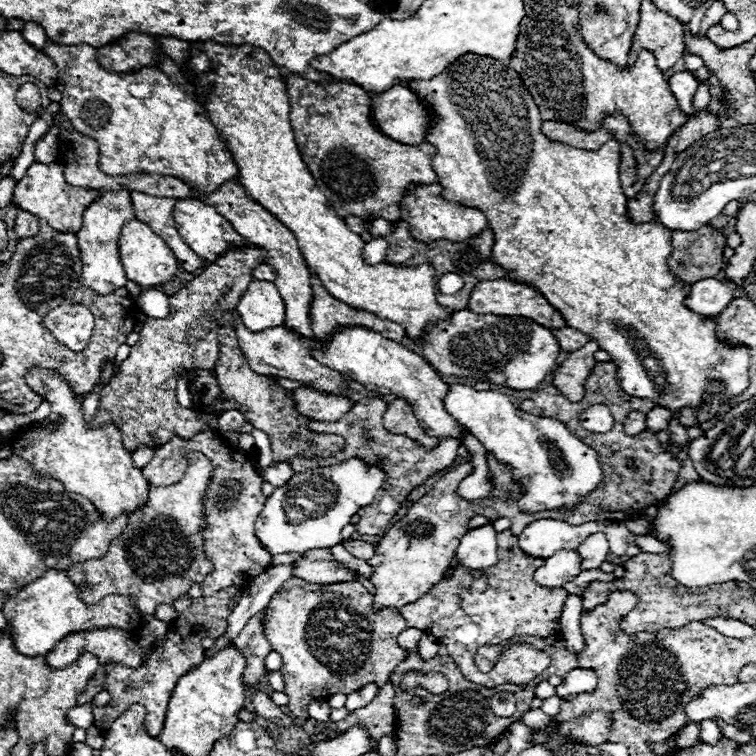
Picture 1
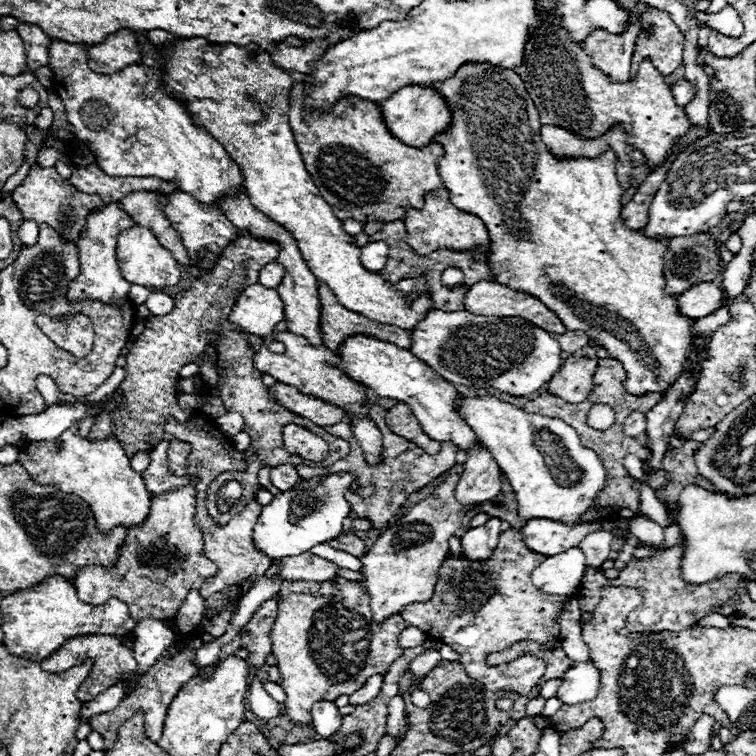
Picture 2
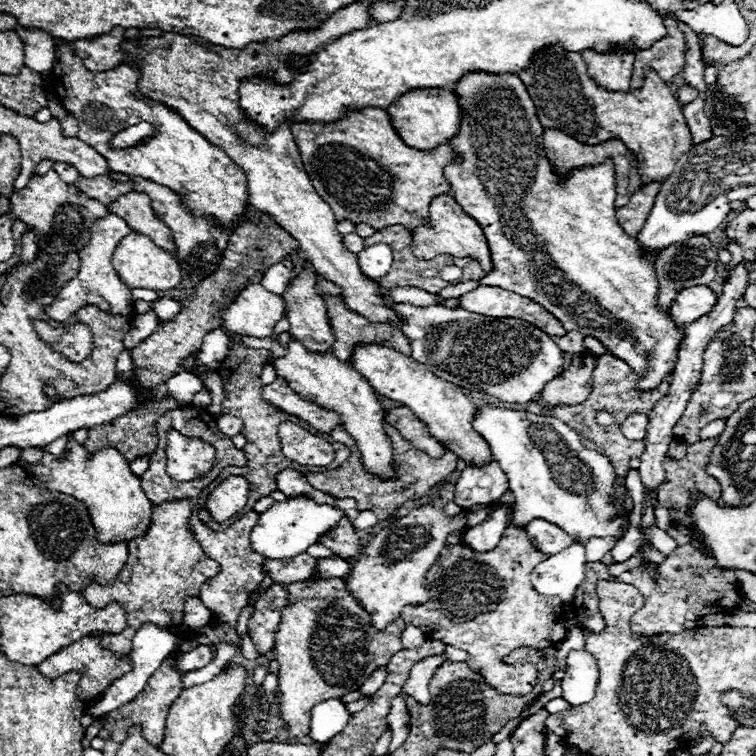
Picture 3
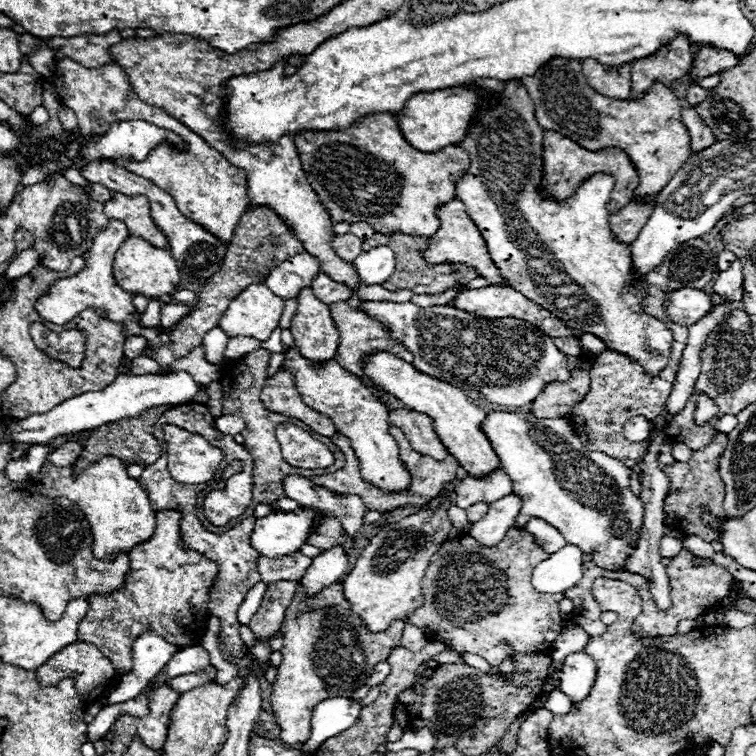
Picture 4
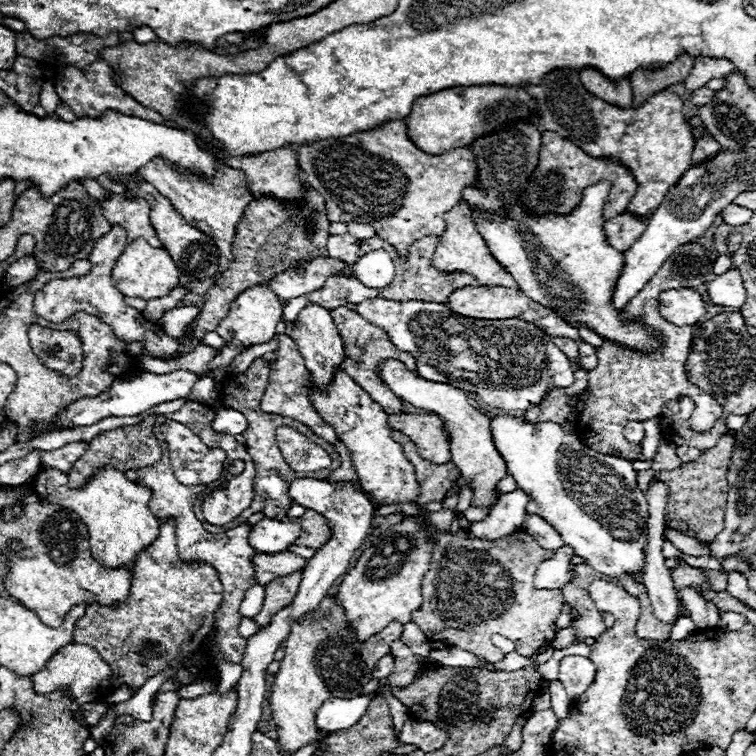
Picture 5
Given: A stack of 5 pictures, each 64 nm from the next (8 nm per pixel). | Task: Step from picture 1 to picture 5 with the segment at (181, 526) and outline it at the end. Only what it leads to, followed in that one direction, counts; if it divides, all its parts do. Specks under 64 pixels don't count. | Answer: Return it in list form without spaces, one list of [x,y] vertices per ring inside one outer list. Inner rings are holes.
[[[170,520],[160,526],[160,536],[156,538],[156,542],[136,558],[128,600],[118,608],[102,608],[98,604],[88,606],[86,614],[76,622],[74,642],[88,644],[100,652],[102,660],[106,660],[106,664],[112,668],[112,680],[108,682],[114,690],[120,686],[130,686],[132,692],[138,692],[138,688],[142,688],[146,680],[156,676],[156,672],[162,672],[168,664],[172,664],[172,660],[188,652],[200,650],[200,644],[210,634],[210,628],[214,624],[214,612],[218,610],[220,602],[222,602],[222,584],[218,580],[218,574],[214,572],[212,566],[186,564],[180,560],[176,550],[174,524]],[[152,642],[158,644],[160,654],[144,658],[142,650]]]

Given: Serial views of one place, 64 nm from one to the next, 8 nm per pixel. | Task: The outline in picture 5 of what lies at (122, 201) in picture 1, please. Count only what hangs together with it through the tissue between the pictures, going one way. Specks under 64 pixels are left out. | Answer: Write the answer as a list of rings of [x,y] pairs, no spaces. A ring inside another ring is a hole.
[[[112,226],[112,230],[108,234],[104,234],[98,242],[96,242],[96,248],[92,250],[92,256],[88,258],[90,264],[92,264],[92,270],[88,276],[84,278],[68,278],[68,280],[54,280],[54,282],[48,282],[38,294],[36,294],[36,300],[34,300],[34,310],[46,318],[46,320],[52,320],[52,322],[60,322],[68,316],[72,316],[76,310],[84,310],[84,312],[92,312],[98,320],[104,320],[106,324],[112,324],[114,332],[116,332],[116,338],[118,340],[124,340],[124,344],[130,344],[130,342],[140,342],[144,344],[144,356],[152,356],[152,358],[162,358],[162,360],[168,360],[168,358],[174,358],[180,354],[180,344],[176,340],[172,340],[168,334],[164,334],[160,330],[158,334],[158,326],[144,320],[142,312],[130,308],[124,304],[124,296],[114,288],[112,284],[112,268],[118,260],[118,256],[124,252],[124,246],[126,246],[126,234],[120,226]]]

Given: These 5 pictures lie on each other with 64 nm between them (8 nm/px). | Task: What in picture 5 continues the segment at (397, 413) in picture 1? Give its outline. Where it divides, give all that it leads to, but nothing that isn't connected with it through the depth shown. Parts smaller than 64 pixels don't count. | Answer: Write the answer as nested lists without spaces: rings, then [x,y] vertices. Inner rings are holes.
[[[396,414],[388,418],[390,430],[406,434],[418,448],[418,454],[434,464],[446,464],[450,458],[450,442],[444,422],[426,414]]]

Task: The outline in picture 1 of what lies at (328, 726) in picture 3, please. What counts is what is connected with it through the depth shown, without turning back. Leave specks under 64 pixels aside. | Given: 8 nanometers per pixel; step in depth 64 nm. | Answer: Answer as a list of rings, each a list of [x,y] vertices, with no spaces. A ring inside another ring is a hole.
[[[324,700],[312,702],[312,704],[308,706],[308,714],[310,714],[310,718],[316,720],[316,722],[322,722],[322,724],[330,724],[330,722],[332,722],[332,720],[330,720],[330,706],[328,706],[328,702],[324,702]]]

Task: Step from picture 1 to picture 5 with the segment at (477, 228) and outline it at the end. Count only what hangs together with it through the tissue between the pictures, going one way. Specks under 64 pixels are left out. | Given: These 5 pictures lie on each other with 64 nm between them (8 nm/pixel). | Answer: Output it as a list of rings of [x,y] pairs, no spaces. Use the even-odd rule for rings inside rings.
[[[456,204],[448,214],[446,214],[446,232],[440,236],[440,246],[436,248],[434,260],[432,264],[436,268],[440,268],[442,272],[464,272],[476,278],[476,282],[480,286],[508,286],[508,288],[518,288],[516,280],[504,270],[504,266],[500,266],[500,262],[492,256],[492,252],[488,250],[486,242],[482,240],[482,236],[476,232],[474,226],[474,218],[472,218],[472,210],[468,204]]]

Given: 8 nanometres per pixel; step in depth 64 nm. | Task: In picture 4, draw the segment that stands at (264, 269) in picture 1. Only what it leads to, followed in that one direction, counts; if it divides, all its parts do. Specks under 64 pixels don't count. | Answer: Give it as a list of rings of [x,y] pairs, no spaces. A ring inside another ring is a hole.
[[[298,254],[288,258],[284,264],[276,266],[264,284],[276,296],[288,300],[288,298],[296,298],[302,288],[312,286],[318,274],[322,274],[318,258],[310,254]]]

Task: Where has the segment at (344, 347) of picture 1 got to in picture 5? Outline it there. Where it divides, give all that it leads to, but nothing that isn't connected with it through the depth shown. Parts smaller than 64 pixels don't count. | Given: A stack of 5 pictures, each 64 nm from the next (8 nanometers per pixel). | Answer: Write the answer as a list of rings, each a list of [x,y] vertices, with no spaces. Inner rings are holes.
[[[386,360],[384,364],[380,364],[378,374],[382,376],[382,380],[390,386],[390,390],[402,398],[404,402],[422,408],[422,410],[432,410],[436,412],[448,426],[450,432],[450,452],[452,452],[452,462],[458,466],[458,470],[462,472],[466,484],[474,490],[472,494],[472,506],[476,508],[488,508],[492,510],[498,502],[496,496],[496,484],[508,476],[508,468],[504,458],[500,456],[500,452],[496,450],[496,444],[492,440],[492,430],[490,430],[490,420],[478,412],[476,408],[472,408],[468,404],[468,398],[462,390],[450,386],[450,384],[440,384],[440,382],[428,382],[424,378],[420,378],[418,374],[408,372],[408,368],[398,362],[398,360]]]

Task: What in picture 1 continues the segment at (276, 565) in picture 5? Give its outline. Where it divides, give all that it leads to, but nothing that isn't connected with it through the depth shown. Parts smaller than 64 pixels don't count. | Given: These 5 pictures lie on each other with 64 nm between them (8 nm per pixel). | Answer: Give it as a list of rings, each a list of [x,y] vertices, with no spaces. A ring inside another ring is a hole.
[[[312,550],[304,552],[300,560],[294,562],[292,570],[294,578],[302,578],[314,584],[332,584],[332,582],[346,582],[354,580],[354,572],[342,568],[328,550]]]

